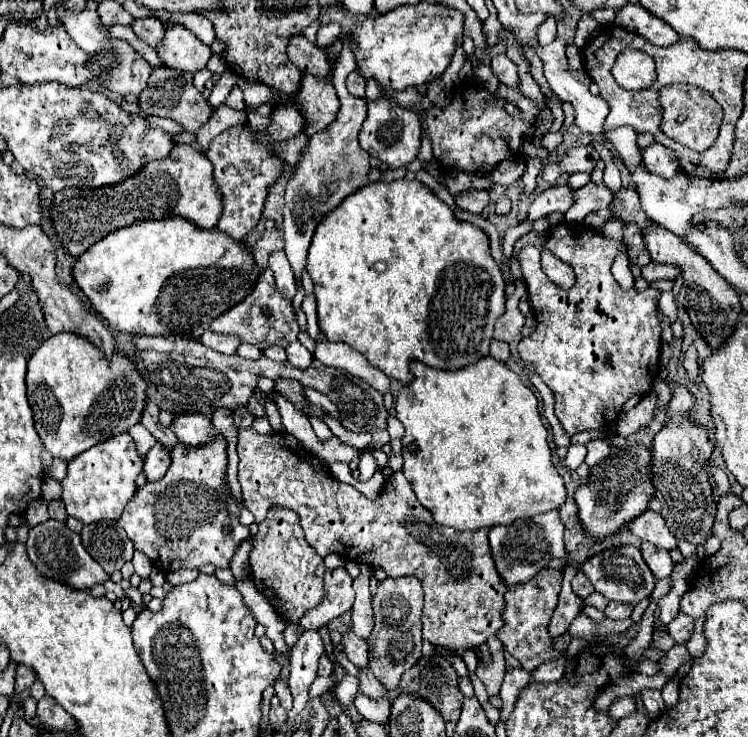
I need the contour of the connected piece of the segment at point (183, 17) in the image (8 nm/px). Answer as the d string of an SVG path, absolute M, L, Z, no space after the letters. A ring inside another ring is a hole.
M151 10L151 14L161 20L161 22L171 22L173 20L177 24L183 24L186 28L191 30L202 42L207 45L211 45L215 41L215 31L211 21L205 17L195 14L195 13L185 13L185 12L167 12L167 10Z

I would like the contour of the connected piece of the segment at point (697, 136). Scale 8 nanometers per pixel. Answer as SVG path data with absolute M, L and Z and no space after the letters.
M685 84L667 86L665 90L661 90L661 106L663 106L661 130L669 138L699 152L714 144L722 122L722 108L705 90Z

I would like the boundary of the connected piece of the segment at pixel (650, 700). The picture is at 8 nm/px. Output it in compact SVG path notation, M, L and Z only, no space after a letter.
M653 688L644 689L640 692L640 697L645 708L647 708L649 716L655 716L655 714L659 714L659 712L665 710L661 690Z

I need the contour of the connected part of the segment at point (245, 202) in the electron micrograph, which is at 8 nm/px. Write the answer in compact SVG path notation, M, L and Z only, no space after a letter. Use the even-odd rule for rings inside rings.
M241 124L221 132L211 142L207 156L213 164L213 180L223 200L223 212L219 216L217 230L229 234L235 242L245 242L247 234L253 232L261 220L269 188L285 172L285 160L273 154L269 144L261 142L257 138L257 132L249 124Z

